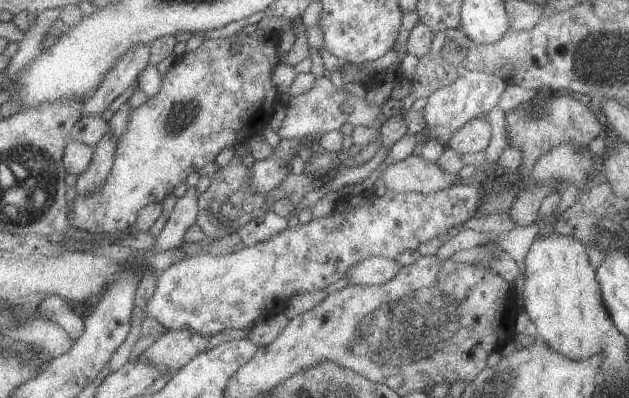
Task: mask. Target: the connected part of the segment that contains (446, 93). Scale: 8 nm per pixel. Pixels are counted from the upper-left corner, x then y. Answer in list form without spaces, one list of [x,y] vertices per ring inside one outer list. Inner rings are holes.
[[[466,69],[459,70],[457,78],[452,84],[441,87],[428,95],[421,110],[428,139],[437,141],[443,148],[448,148],[448,139],[452,133],[470,119],[488,113],[492,107],[497,105],[500,94],[506,86],[505,81],[494,74]]]

